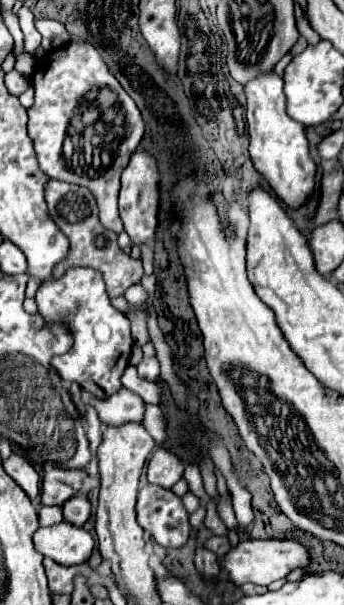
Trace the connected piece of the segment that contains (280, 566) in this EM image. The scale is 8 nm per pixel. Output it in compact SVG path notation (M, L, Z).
M268 539L268 541L242 541L234 549L230 549L220 561L220 569L228 573L228 581L234 585L244 585L244 583L254 583L254 585L270 585L276 579L286 577L292 569L304 567L308 563L308 551L296 541L278 541L278 539Z

